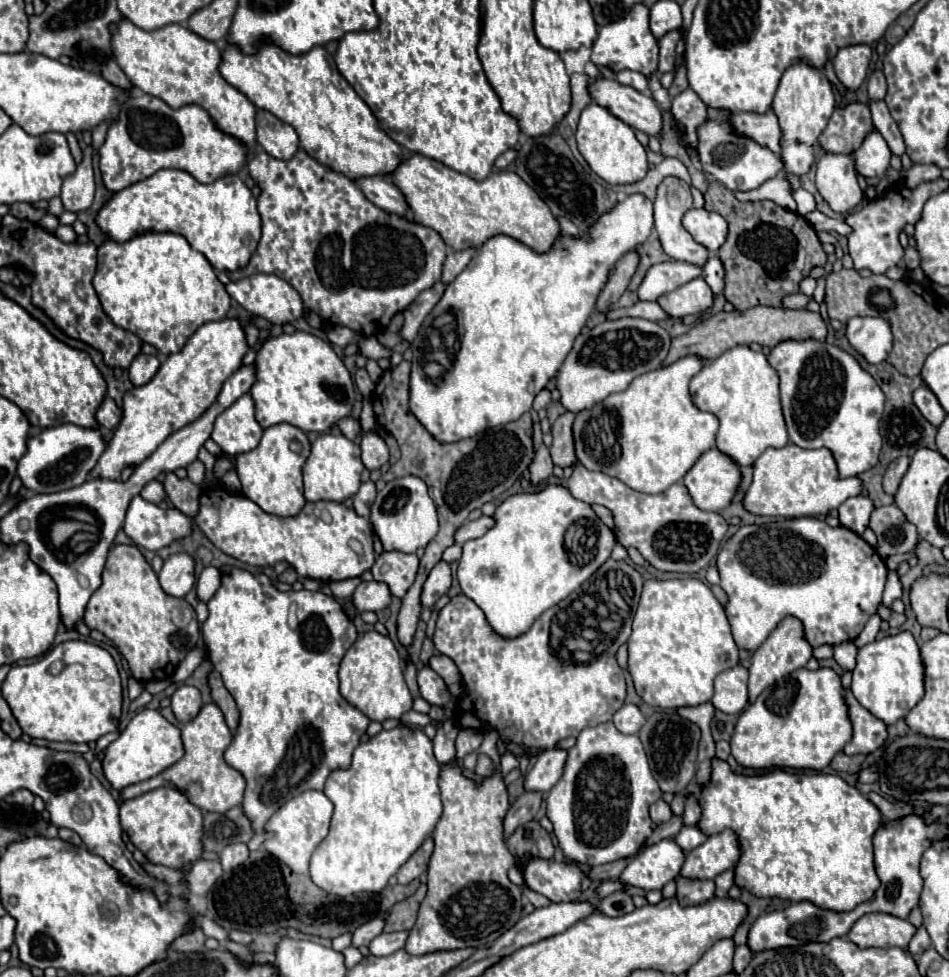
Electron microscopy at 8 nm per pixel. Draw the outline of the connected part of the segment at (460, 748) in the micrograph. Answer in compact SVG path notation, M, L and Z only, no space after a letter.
M461 730L455 744L457 744L457 760L461 764L465 754L471 754L481 746L481 732L479 730Z

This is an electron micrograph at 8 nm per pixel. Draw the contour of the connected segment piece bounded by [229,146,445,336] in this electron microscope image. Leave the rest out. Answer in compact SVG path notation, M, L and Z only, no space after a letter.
M257 146L255 154L249 158L249 170L261 190L257 202L263 220L263 236L249 264L243 270L229 272L233 282L259 272L283 276L283 280L301 294L305 308L317 312L325 322L347 326L361 336L377 336L387 330L397 312L403 312L423 290L439 282L445 242L435 230L379 210L351 178L327 170L307 156L305 150L295 152L289 160L277 160Z

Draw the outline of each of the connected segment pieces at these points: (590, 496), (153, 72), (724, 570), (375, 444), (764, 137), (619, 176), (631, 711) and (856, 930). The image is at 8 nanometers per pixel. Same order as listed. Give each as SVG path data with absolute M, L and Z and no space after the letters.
M575 462L573 474L567 480L567 488L577 500L609 508L615 522L613 534L617 542L623 548L637 548L641 556L661 572L695 574L701 568L707 568L717 556L719 544L729 528L717 512L699 510L681 482L659 494L641 494L617 478L587 470L583 464Z
M121 20L117 26L111 26L111 32L115 60L133 82L133 86L161 98L171 108L175 108L175 104L199 104L213 118L215 126L221 132L239 140L247 150L255 148L257 108L221 76L219 64L223 58L223 50L217 42L199 38L181 24L169 24L147 32L131 24L129 20Z
M793 518L763 526L743 526L721 548L717 556L717 568L721 574L719 584L727 594L725 614L729 618L735 644L747 652L755 652L787 616L793 616L803 624L805 640L813 648L855 640L869 616L877 612L887 580L887 566L875 548L871 548L849 528L831 528L821 518Z
M367 432L363 434L361 440L361 460L367 470L381 468L389 460L389 448L385 440L377 432Z
M769 110L767 114L729 114L729 124L733 126L735 134L751 138L759 146L769 148L773 154L779 156L779 124L773 110Z
M589 104L587 110L583 110L575 138L577 138L579 152L587 160L591 170L611 186L635 184L643 180L645 174L649 172L645 148L635 138L633 128L597 104Z
M623 704L613 716L613 724L623 734L637 734L643 722L645 722L645 716L635 704Z
M865 914L849 930L847 938L859 948L907 948L915 926L891 914Z

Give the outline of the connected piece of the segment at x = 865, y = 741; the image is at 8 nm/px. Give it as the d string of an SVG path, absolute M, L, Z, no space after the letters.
M845 690L845 702L849 708L849 720L853 724L853 738L845 744L845 754L869 754L883 746L887 740L887 726L855 702L851 690Z

